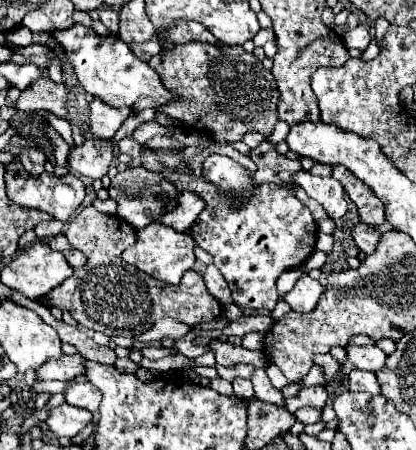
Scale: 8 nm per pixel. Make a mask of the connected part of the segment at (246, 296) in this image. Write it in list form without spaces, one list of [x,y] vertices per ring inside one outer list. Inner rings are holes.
[[[218,144],[204,148],[196,158],[184,158],[182,148],[170,148],[170,150],[158,148],[154,152],[144,152],[142,166],[150,172],[162,174],[168,182],[176,186],[178,192],[190,190],[206,202],[206,208],[192,222],[188,234],[196,240],[196,244],[202,250],[214,256],[214,264],[226,278],[232,290],[232,298],[238,306],[270,312],[270,308],[274,308],[278,302],[278,290],[276,290],[278,276],[290,268],[302,266],[306,258],[314,252],[316,232],[318,232],[316,222],[310,216],[310,210],[290,190],[284,190],[282,186],[270,182],[260,184],[254,196],[250,198],[250,202],[244,204],[240,210],[232,210],[224,200],[220,200],[216,188],[202,178],[202,160],[210,154],[224,154],[236,160],[250,174],[256,172],[256,164],[248,156],[240,154],[232,146],[218,146]],[[164,154],[178,154],[182,162],[190,166],[192,174],[180,174],[174,172],[172,168],[166,168],[162,162]]]

